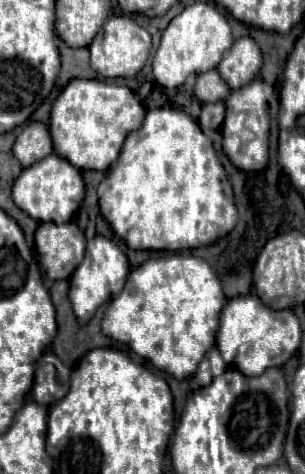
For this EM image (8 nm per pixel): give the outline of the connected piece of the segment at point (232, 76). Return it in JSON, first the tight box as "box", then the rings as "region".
{"box":[217,37,263,89],"region":[[[241,37],[223,55],[217,71],[229,83],[231,89],[237,89],[255,79],[255,75],[261,69],[261,63],[263,59],[259,45],[251,37]]]}

